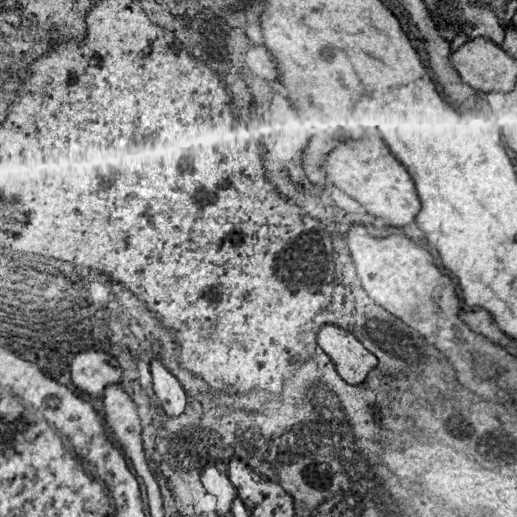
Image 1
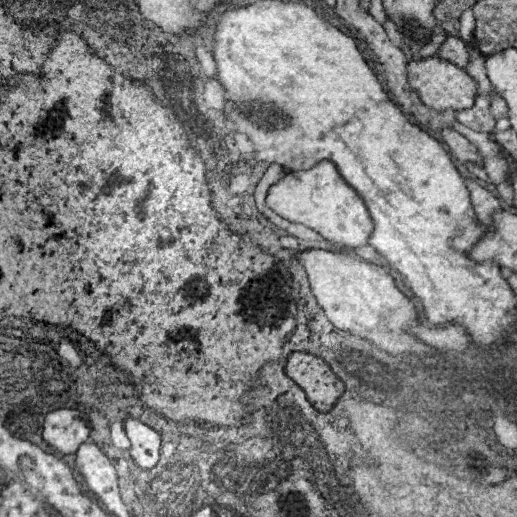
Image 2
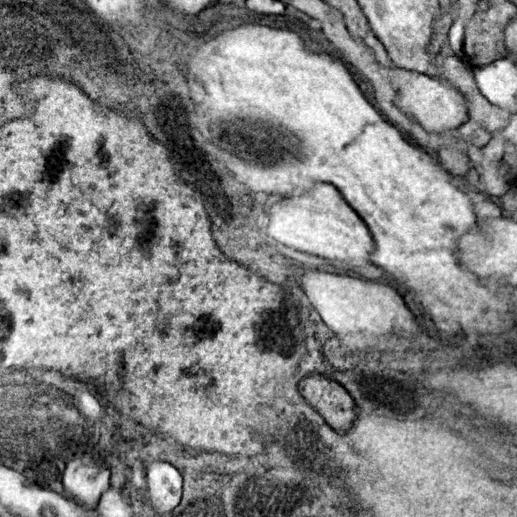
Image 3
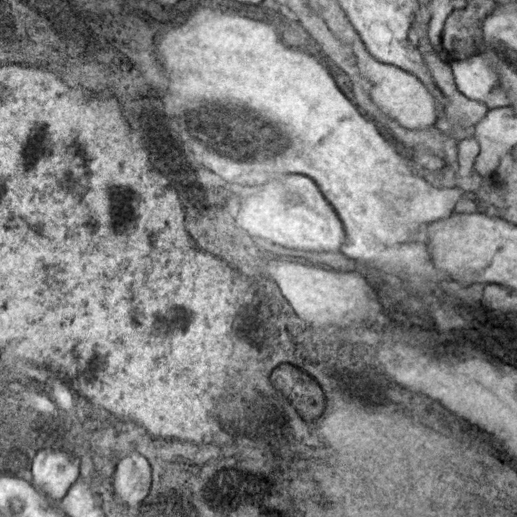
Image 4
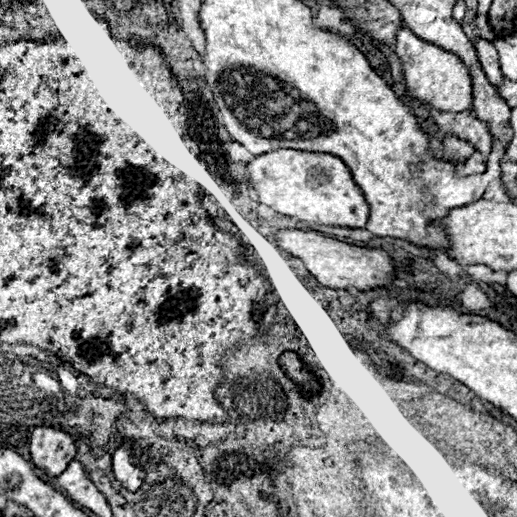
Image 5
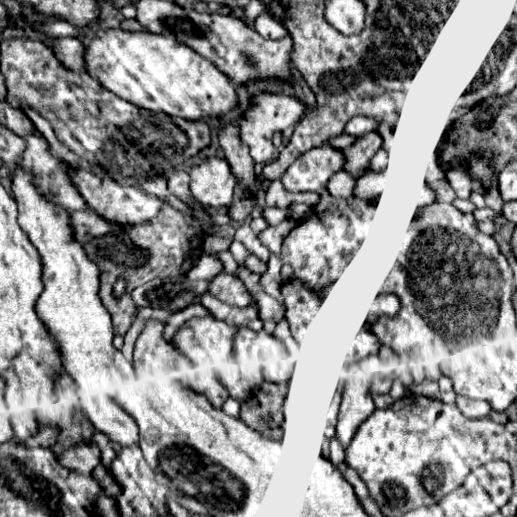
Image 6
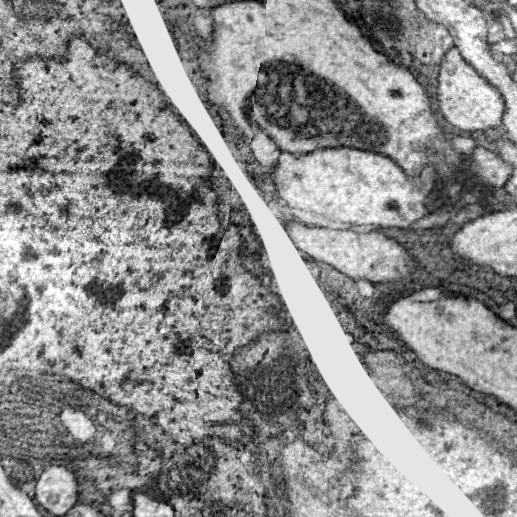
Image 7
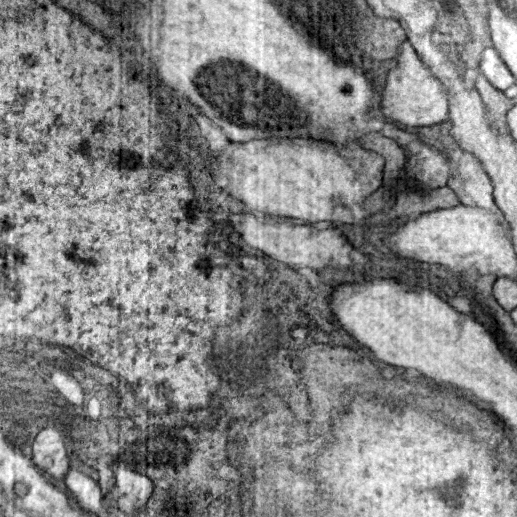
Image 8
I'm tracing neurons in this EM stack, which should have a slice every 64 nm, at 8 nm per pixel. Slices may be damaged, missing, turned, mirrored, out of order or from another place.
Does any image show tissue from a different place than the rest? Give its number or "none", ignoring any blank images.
6

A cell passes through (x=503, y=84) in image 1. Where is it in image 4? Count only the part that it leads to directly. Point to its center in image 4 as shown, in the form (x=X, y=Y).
(x=398, y=94)

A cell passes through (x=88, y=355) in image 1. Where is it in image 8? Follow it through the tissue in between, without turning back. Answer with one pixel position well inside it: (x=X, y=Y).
(x=49, y=454)

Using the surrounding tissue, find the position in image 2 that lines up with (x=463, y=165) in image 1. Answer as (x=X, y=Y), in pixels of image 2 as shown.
(x=416, y=187)

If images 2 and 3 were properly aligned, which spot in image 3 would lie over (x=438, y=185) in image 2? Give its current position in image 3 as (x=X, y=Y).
(x=440, y=202)

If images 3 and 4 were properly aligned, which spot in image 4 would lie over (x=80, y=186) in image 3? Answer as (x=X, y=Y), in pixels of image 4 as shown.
(x=56, y=174)

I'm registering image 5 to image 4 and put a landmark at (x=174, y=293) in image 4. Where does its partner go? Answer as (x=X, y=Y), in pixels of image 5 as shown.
(x=187, y=272)

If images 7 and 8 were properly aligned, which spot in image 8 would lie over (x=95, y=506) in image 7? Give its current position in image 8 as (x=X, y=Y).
(x=86, y=469)

